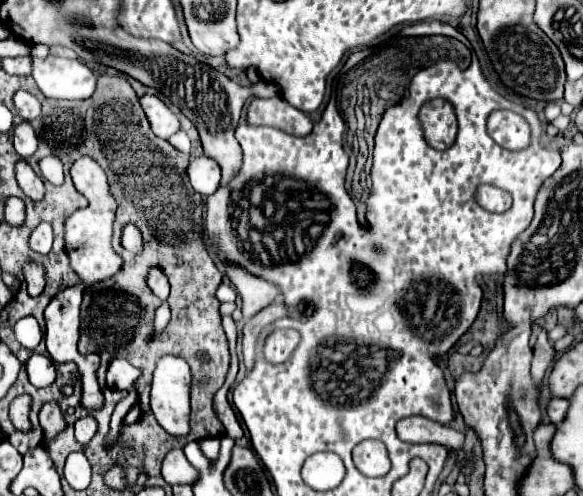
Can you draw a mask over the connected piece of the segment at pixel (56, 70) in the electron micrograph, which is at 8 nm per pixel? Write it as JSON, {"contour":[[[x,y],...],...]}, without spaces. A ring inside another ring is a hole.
{"contour":[[[33,58],[33,78],[47,98],[87,100],[95,92],[97,76],[79,60]]]}

